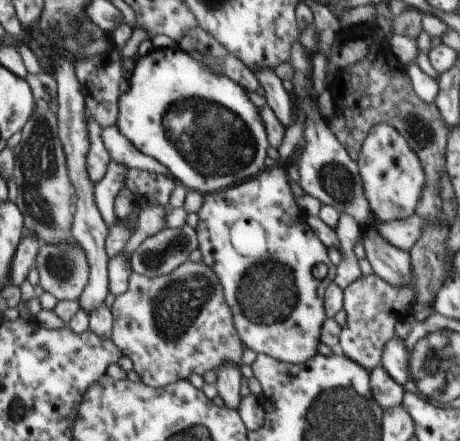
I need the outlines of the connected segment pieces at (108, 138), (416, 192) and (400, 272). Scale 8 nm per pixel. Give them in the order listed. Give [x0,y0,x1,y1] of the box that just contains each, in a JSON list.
[[101,125,172,178],[357,123,426,221],[360,227,413,287]]

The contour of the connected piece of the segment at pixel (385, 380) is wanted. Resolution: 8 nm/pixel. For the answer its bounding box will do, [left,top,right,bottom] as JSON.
[370,365,405,411]

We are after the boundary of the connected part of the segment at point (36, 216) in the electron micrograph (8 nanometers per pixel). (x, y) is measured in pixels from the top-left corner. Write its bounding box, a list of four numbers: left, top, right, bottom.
[13,70,74,245]

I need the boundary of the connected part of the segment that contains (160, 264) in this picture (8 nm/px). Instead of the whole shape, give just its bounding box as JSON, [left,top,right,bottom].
[130,224,199,277]

